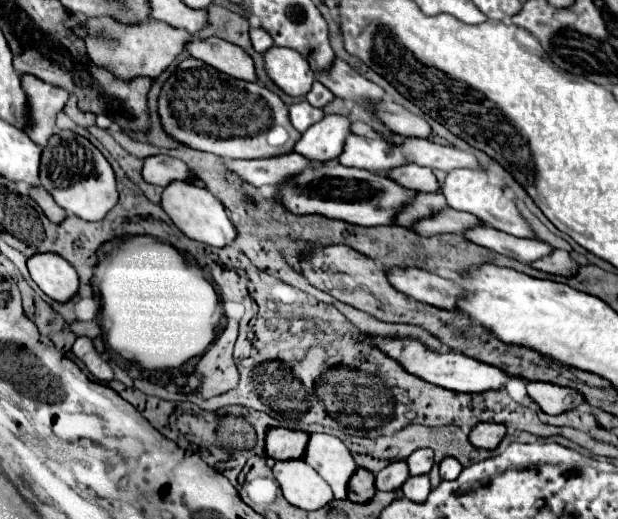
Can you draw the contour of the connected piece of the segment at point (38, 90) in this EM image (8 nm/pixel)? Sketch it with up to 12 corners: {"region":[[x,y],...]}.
{"region":[[30,74],[22,76],[28,94],[30,130],[44,148],[56,114],[70,94]]}

